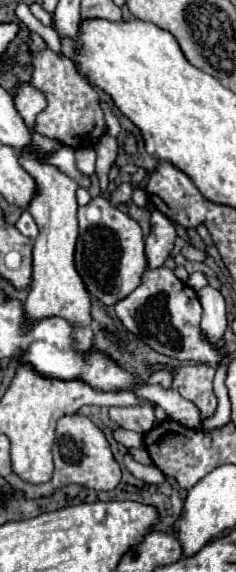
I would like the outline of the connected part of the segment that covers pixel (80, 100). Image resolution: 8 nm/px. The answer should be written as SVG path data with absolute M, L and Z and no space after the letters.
M21 46L17 60L21 64L33 64L31 82L33 82L33 86L37 86L39 90L43 90L47 94L49 104L37 116L35 130L43 136L59 140L65 146L71 146L71 148L79 148L79 142L81 144L87 142L87 146L93 146L95 140L105 132L105 120L103 120L103 112L99 108L99 94L79 74L77 66L69 58L57 56L49 48L45 48L39 54L29 54L27 48Z

